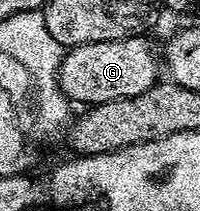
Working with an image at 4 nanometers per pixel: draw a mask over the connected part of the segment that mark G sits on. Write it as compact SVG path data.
M135 36L121 38L118 42L97 42L69 47L62 59L62 67L58 70L58 87L71 103L97 104L117 98L140 96L140 92L148 92L148 88L152 88L159 78L159 55L158 58L154 55L146 36Z

